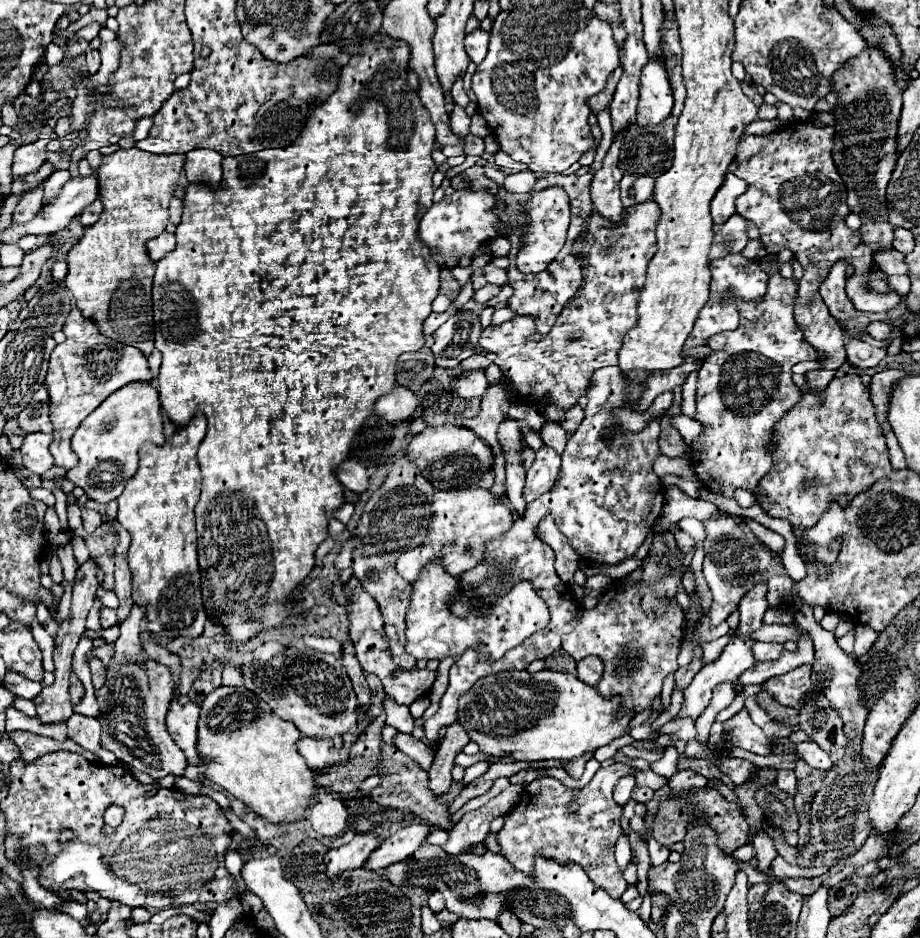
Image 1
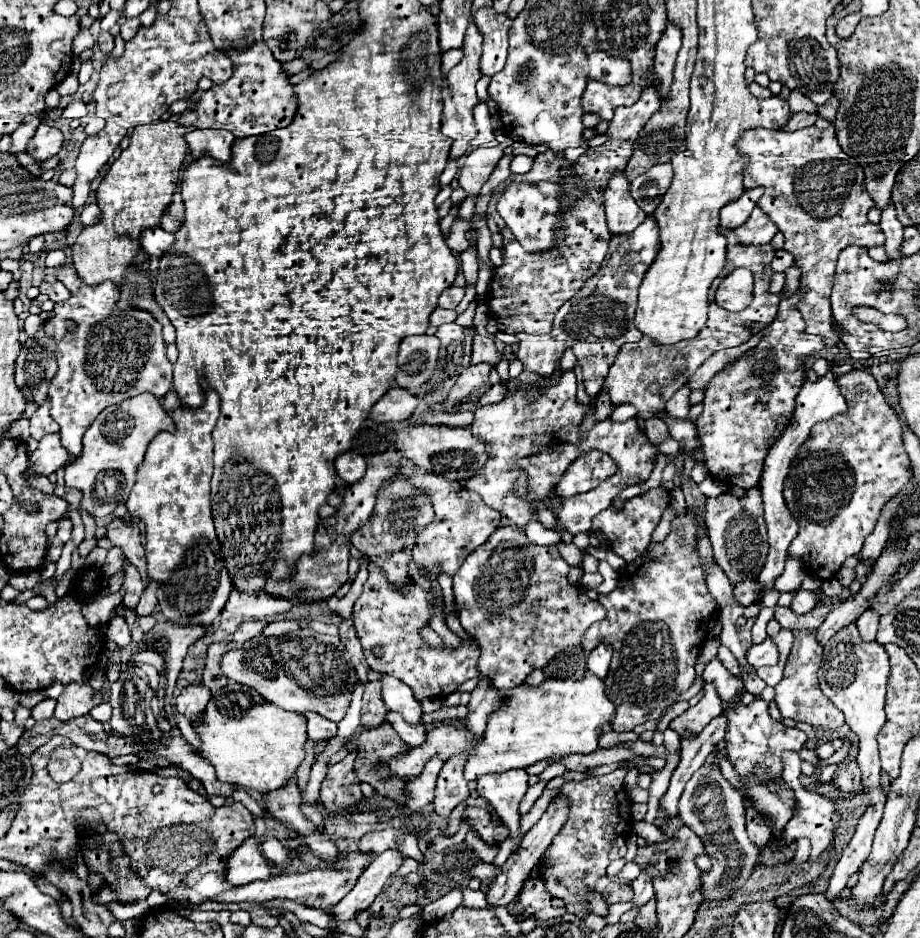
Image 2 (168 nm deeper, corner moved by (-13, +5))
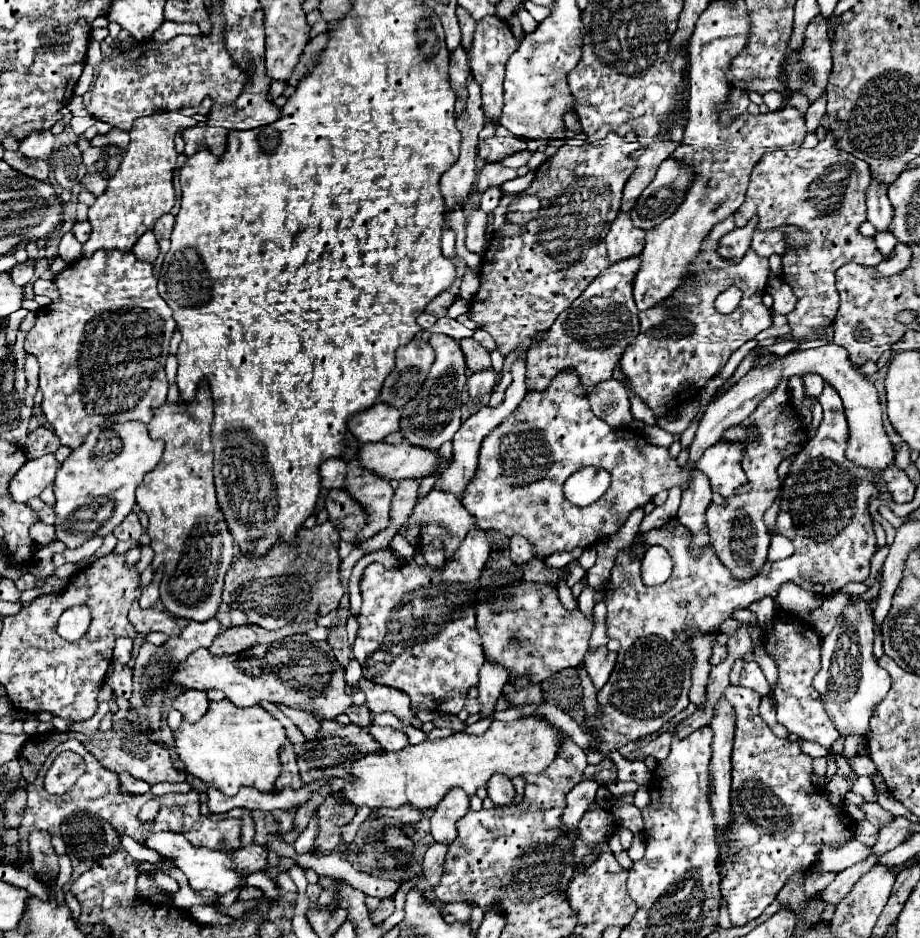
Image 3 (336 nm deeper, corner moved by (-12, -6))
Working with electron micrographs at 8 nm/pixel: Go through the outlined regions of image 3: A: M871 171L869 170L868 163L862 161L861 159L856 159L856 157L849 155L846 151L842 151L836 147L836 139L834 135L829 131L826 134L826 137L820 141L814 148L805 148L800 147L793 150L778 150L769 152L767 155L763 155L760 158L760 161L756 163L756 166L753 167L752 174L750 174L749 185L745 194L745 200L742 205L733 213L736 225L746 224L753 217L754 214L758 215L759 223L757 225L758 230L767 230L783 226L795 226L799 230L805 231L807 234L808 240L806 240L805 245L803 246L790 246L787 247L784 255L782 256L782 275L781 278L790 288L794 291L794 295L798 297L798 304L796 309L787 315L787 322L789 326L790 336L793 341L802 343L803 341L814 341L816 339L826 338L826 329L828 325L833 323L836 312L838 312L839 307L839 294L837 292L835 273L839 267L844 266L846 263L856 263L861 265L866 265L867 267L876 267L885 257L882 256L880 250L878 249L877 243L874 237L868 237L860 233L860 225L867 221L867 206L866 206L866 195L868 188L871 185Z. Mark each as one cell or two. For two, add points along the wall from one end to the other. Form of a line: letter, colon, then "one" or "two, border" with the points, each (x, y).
A: one

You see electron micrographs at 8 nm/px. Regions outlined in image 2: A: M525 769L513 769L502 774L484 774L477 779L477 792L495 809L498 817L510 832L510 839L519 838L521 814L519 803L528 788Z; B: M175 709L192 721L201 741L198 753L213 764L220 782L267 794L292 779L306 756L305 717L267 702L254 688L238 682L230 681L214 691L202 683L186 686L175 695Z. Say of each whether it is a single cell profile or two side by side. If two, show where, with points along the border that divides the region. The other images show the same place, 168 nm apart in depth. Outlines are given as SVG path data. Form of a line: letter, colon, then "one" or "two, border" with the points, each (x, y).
A: one
B: two, border (212, 691), (211, 697), (204, 709), (192, 721)

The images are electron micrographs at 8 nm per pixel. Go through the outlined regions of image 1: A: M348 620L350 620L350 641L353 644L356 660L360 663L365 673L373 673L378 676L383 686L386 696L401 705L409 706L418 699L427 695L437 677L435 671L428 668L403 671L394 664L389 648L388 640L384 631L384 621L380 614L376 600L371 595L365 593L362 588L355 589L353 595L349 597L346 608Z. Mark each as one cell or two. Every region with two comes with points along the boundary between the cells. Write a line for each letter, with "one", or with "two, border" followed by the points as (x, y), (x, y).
A: one

